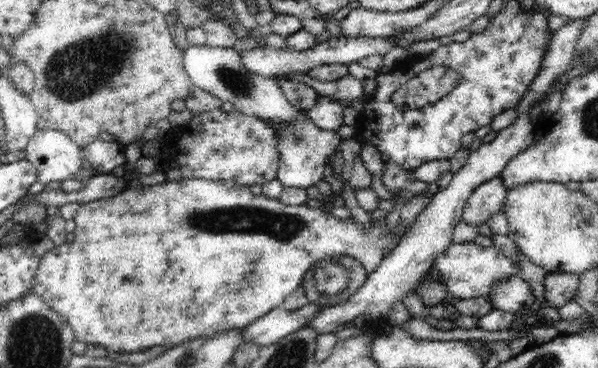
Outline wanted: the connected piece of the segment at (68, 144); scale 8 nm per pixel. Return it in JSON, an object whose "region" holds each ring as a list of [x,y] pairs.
{"region":[[[47,127],[34,132],[32,140],[25,148],[25,158],[34,165],[38,173],[37,182],[46,186],[52,182],[62,183],[69,179],[76,179],[82,169],[81,148],[76,146],[61,130],[52,130]]]}

